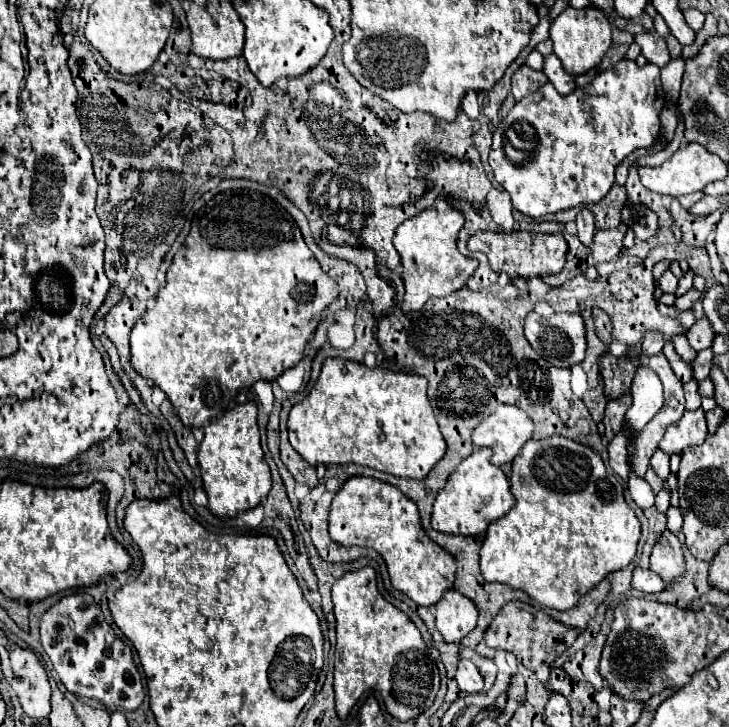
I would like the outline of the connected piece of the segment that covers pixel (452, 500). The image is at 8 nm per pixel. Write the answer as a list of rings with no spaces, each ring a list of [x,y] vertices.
[[[477,448],[469,458],[465,458],[457,470],[449,476],[445,488],[437,494],[433,502],[431,524],[435,530],[445,534],[461,536],[481,536],[493,520],[503,518],[513,506],[515,498],[511,496],[509,480],[505,478],[499,466],[491,464],[493,450]]]

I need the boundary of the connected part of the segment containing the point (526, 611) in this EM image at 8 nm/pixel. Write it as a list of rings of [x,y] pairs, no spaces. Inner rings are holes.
[[[509,602],[501,608],[501,612],[493,618],[491,626],[487,628],[485,642],[491,648],[513,652],[517,656],[517,660],[537,676],[537,680],[547,684],[553,660],[559,658],[577,640],[579,634],[581,634],[579,628],[557,622],[541,608],[535,608],[527,602]]]

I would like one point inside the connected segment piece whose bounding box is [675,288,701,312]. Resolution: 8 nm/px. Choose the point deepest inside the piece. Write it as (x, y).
(684, 302)

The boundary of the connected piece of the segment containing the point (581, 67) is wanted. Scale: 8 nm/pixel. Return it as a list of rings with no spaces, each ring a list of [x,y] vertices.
[[[567,6],[551,24],[551,40],[553,40],[553,50],[557,58],[563,62],[563,68],[573,76],[585,74],[587,70],[595,68],[601,62],[601,58],[605,56],[605,52],[609,50],[611,24],[605,18],[605,14],[595,6],[581,8],[581,10]]]

